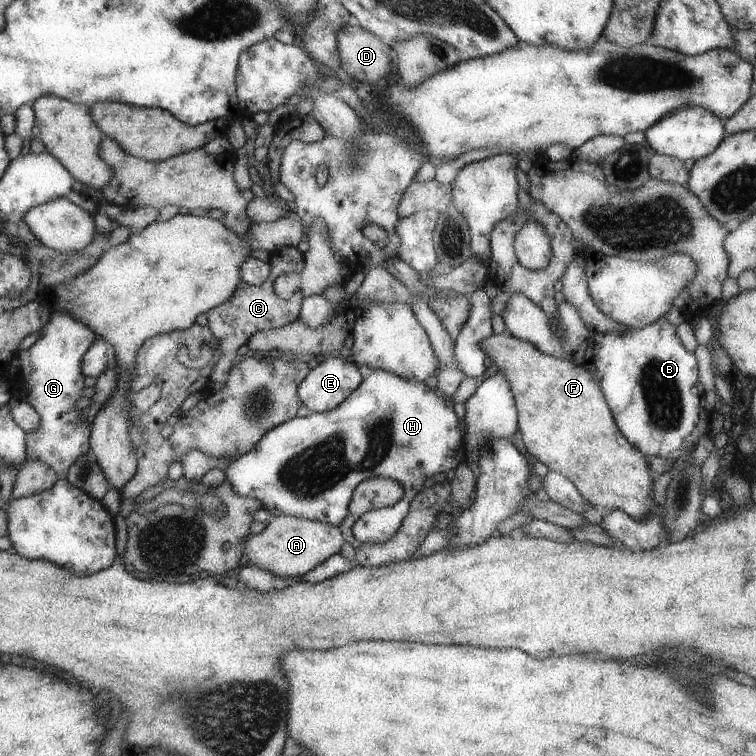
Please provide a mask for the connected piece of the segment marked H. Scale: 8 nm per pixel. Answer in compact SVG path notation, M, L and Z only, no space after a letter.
M382 368L371 370L360 387L333 410L310 414L306 418L292 418L272 428L252 451L232 460L224 472L234 493L260 500L273 516L289 515L340 526L350 515L355 489L364 480L371 477L396 480L404 488L403 498L388 508L369 511L354 526L356 536L363 544L388 542L411 511L411 504L422 490L424 478L430 474L447 473L465 463L467 446L466 437L458 426L460 420L454 411L452 398L448 400L425 383L396 376Z

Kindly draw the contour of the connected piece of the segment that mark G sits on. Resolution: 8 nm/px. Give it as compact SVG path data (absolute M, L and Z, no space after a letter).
M52 311L51 321L41 331L41 337L35 344L22 350L17 355L11 366L11 374L13 374L13 383L22 384L22 394L27 400L38 410L42 416L42 424L36 432L28 433L28 455L29 460L42 460L48 466L52 466L62 478L68 478L72 466L78 462L84 454L88 454L92 450L92 434L94 432L95 418L86 418L84 412L74 408L76 402L83 397L84 388L87 388L87 376L84 375L84 358L91 351L92 346L96 343L99 336L82 320L74 318L69 312Z

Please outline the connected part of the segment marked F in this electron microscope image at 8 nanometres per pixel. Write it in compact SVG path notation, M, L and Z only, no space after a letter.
M494 333L482 342L480 348L498 366L498 370L508 376L519 408L519 431L530 455L546 465L549 472L555 471L566 476L592 506L600 505L611 511L622 510L635 520L648 520L655 515L653 509L658 506L654 501L656 475L650 471L646 456L620 431L601 382L590 370L581 367L576 361L543 354L532 342L513 335L507 338L502 333Z

